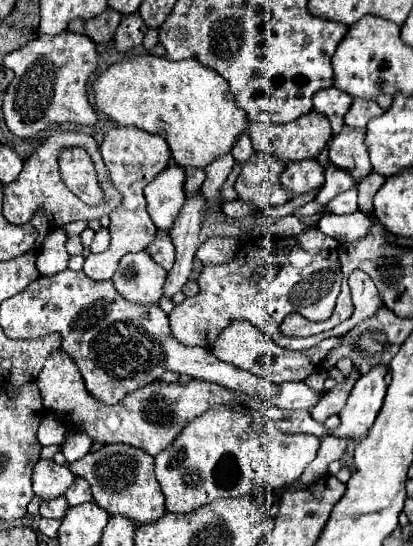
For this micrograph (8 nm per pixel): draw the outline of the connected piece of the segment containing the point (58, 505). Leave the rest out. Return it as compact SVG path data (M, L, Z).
M59 496L57 500L47 500L47 502L41 504L41 516L43 518L57 518L57 520L61 520L65 516L67 508L69 508L69 504L67 504L65 496Z

